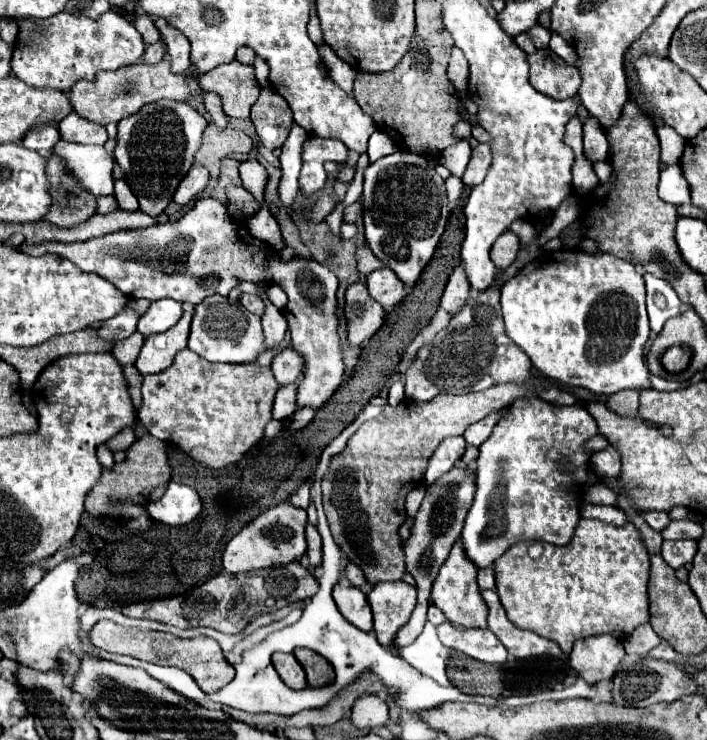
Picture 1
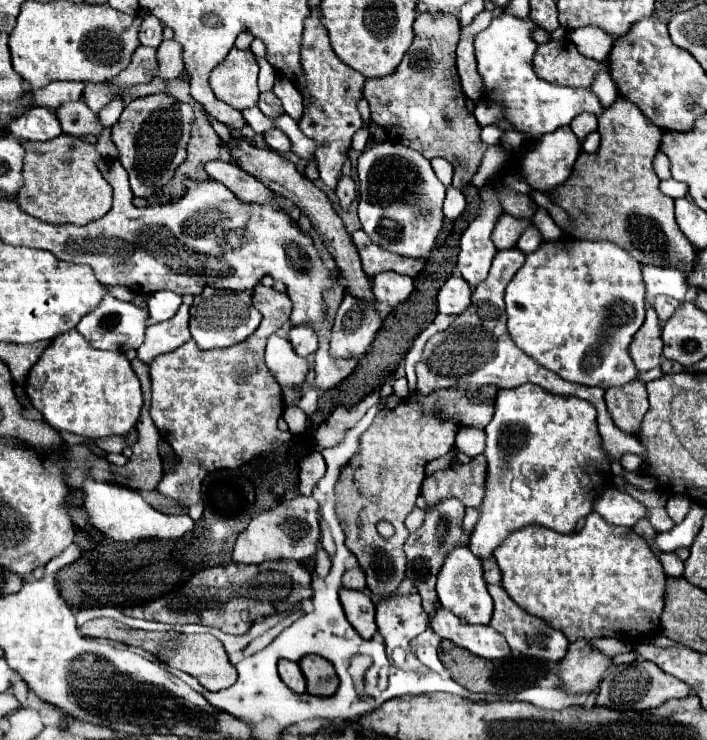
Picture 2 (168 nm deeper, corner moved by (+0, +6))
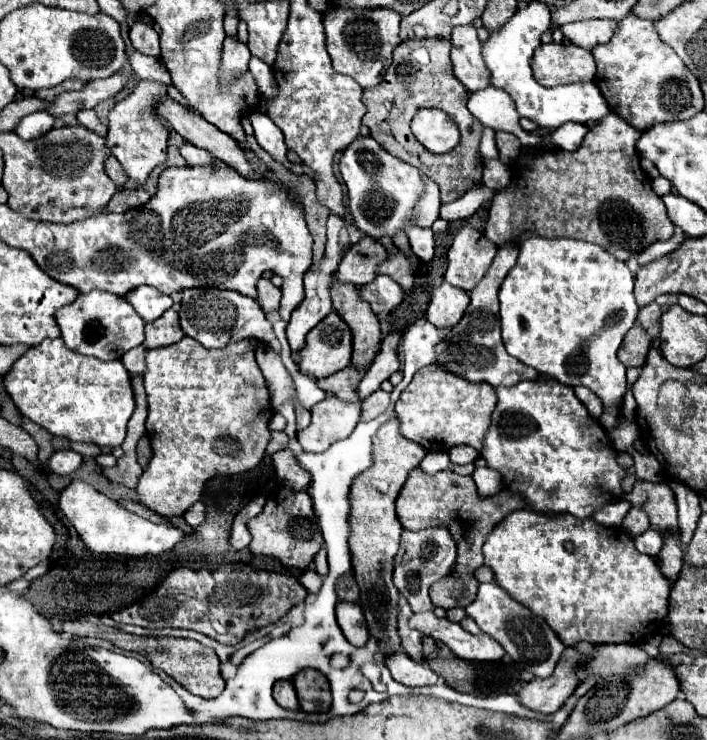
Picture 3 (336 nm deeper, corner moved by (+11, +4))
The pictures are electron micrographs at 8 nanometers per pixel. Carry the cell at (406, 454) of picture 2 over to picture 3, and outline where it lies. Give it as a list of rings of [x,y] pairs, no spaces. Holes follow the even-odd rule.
[[[391,419],[385,425],[381,425],[381,429],[377,431],[377,435],[373,437],[373,467],[367,469],[365,473],[361,473],[353,485],[351,485],[351,517],[349,517],[349,525],[351,525],[351,537],[349,537],[349,547],[351,547],[351,555],[353,555],[353,575],[355,581],[361,589],[361,609],[365,613],[367,619],[367,627],[371,637],[377,641],[379,651],[389,657],[397,651],[401,651],[401,637],[397,633],[397,601],[399,601],[399,591],[393,585],[393,557],[399,549],[399,537],[401,537],[401,523],[395,515],[395,499],[407,479],[409,469],[417,467],[421,463],[421,459],[425,457],[425,449],[409,439],[405,439],[403,435],[399,435],[399,421]]]

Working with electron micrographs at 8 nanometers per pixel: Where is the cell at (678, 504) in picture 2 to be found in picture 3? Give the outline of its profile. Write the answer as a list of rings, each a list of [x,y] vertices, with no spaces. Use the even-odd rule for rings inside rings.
[[[667,535],[667,537],[665,537],[665,545],[663,545],[657,561],[659,561],[661,573],[663,573],[671,583],[675,583],[677,577],[679,577],[681,565],[683,565],[683,553],[681,553],[681,547],[679,547],[677,537],[673,537],[673,535]]]

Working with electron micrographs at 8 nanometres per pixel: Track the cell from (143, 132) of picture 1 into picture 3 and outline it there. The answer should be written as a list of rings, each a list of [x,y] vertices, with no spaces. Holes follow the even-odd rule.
[[[139,81],[135,91],[119,101],[113,111],[109,113],[109,133],[107,133],[107,147],[119,159],[123,169],[127,171],[129,179],[145,181],[149,173],[167,159],[167,137],[169,131],[161,125],[155,105],[167,95],[167,89],[161,83],[153,81]]]

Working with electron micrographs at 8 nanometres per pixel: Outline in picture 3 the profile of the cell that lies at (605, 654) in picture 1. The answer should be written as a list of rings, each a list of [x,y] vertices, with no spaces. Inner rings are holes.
[[[569,647],[557,663],[555,673],[547,679],[533,679],[525,683],[523,689],[517,693],[517,699],[531,711],[551,715],[563,707],[563,703],[579,685],[579,679],[575,675],[577,669],[577,649]]]

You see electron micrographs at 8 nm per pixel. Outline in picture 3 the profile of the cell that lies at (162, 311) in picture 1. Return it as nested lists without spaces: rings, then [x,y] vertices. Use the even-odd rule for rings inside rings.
[[[143,285],[143,287],[129,291],[125,295],[125,299],[133,305],[133,309],[139,313],[139,317],[145,323],[159,319],[173,305],[169,295],[163,295],[159,289],[153,289],[149,285]]]

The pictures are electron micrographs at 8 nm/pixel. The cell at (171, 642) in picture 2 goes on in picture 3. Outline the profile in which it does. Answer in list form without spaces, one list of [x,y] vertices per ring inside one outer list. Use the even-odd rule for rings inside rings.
[[[65,621],[63,631],[71,633],[71,635],[79,635],[79,637],[99,637],[99,639],[111,641],[119,649],[135,651],[135,653],[147,657],[153,663],[153,667],[163,669],[169,677],[173,677],[179,685],[183,685],[193,695],[213,699],[213,697],[219,697],[221,691],[225,689],[225,681],[219,671],[219,657],[215,655],[213,649],[207,649],[197,641],[175,639],[175,637],[155,637],[155,639],[153,637],[137,637],[137,635],[123,633],[117,627],[93,625],[89,621]]]

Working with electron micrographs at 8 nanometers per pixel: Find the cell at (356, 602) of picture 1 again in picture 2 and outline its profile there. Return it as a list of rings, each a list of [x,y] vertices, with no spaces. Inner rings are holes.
[[[342,587],[340,589],[340,603],[342,603],[352,627],[364,639],[370,639],[376,633],[374,601],[364,591],[350,591],[350,589]]]

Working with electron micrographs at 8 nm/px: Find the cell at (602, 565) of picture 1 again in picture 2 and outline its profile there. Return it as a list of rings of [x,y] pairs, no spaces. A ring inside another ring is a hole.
[[[590,513],[584,521],[584,527],[572,535],[562,535],[544,527],[530,525],[510,533],[504,543],[496,547],[494,557],[502,571],[502,587],[506,589],[510,599],[520,609],[526,609],[530,615],[536,615],[550,627],[562,631],[570,643],[580,637],[618,637],[622,641],[636,641],[642,635],[646,637],[660,631],[666,573],[648,543],[630,527],[606,523],[598,513]]]

